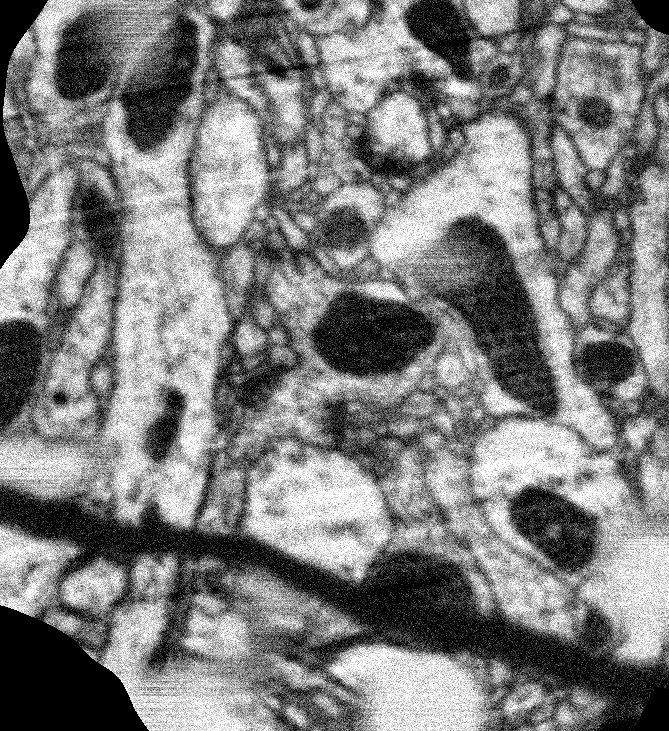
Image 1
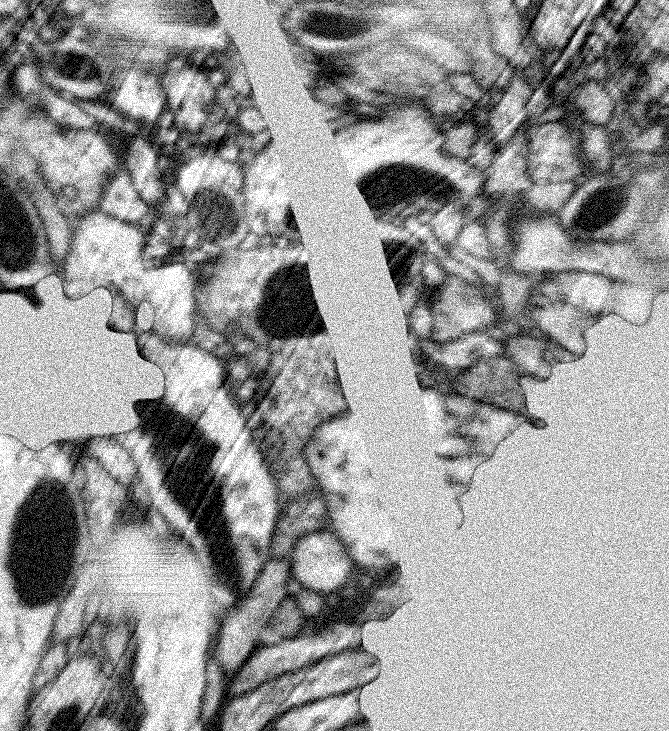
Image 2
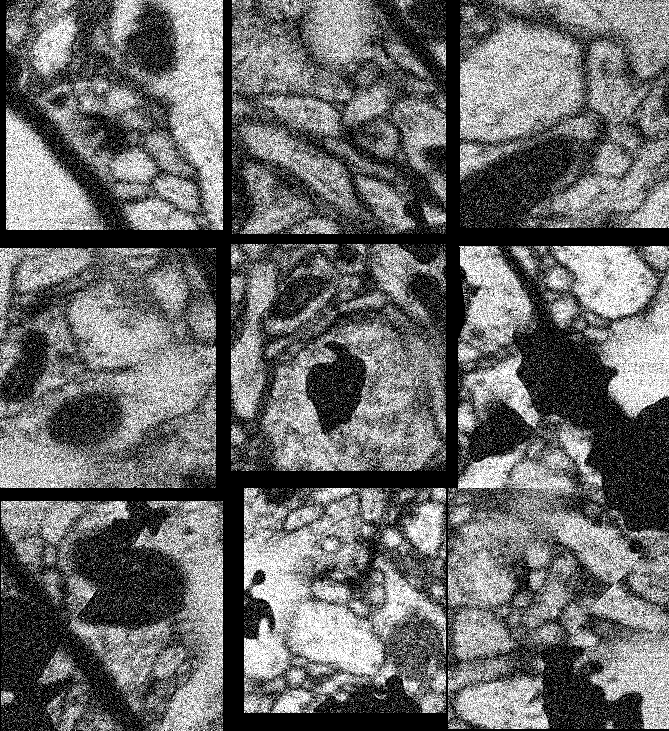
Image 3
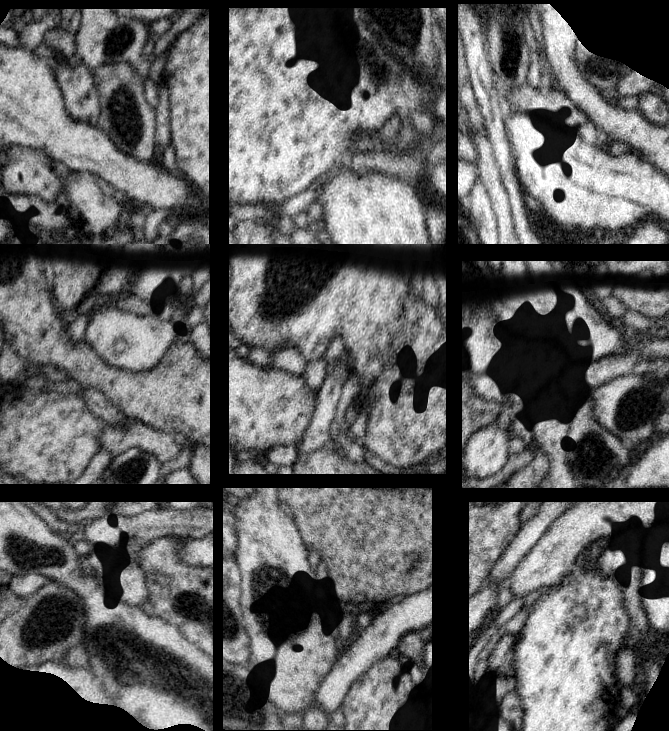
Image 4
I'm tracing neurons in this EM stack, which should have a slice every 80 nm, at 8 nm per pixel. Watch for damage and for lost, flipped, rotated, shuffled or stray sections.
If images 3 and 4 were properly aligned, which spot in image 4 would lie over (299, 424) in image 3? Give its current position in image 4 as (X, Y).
(258, 154)

